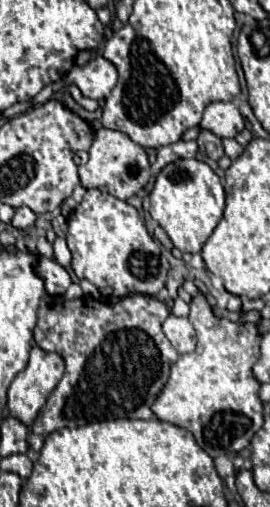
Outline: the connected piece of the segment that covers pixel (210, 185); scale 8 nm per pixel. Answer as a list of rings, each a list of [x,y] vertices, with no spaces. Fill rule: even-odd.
[[[179,159],[167,165],[151,191],[151,217],[165,229],[179,251],[199,253],[213,229],[217,227],[225,209],[225,191],[215,171],[197,159]]]

